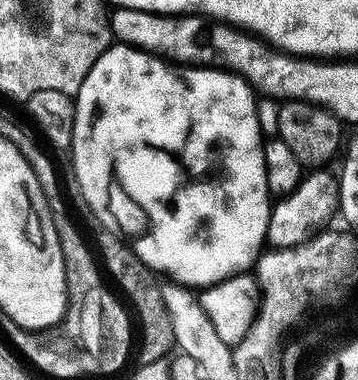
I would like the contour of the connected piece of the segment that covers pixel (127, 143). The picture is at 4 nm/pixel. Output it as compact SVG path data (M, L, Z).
M117 42L105 51L99 62L95 62L95 66L91 66L91 74L83 78L83 86L76 94L75 103L77 109L71 145L73 172L77 175L75 184L81 189L87 206L94 212L95 221L102 229L120 233L126 241L131 242L134 254L154 273L162 272L170 281L193 290L204 290L210 285L228 280L230 276L248 273L256 265L267 244L271 197L265 165L266 141L257 117L258 101L255 99L254 89L240 76L208 66L185 66L178 70L162 57L140 52L137 48Z

